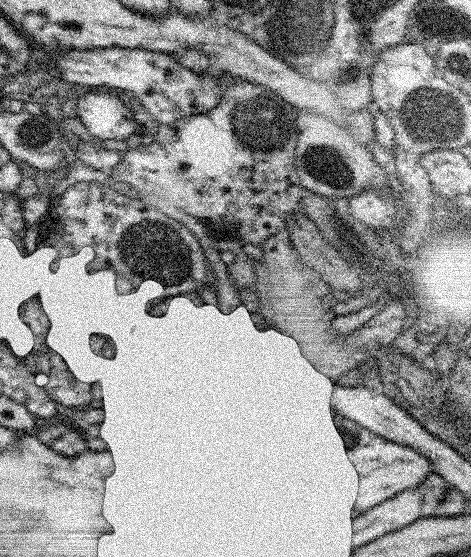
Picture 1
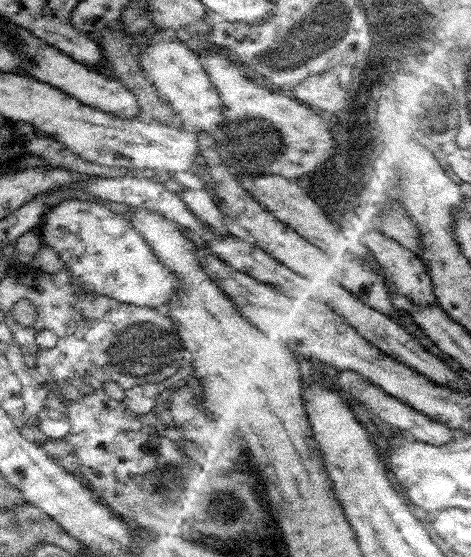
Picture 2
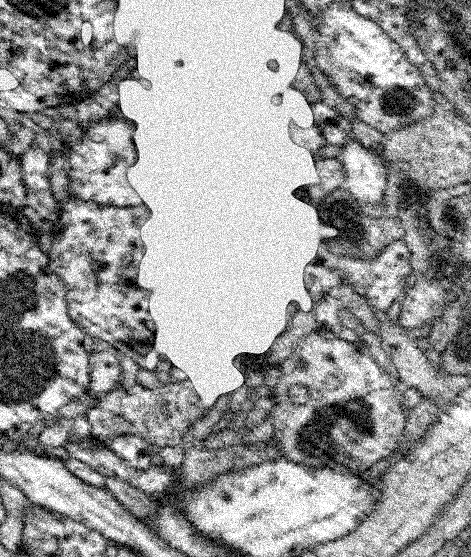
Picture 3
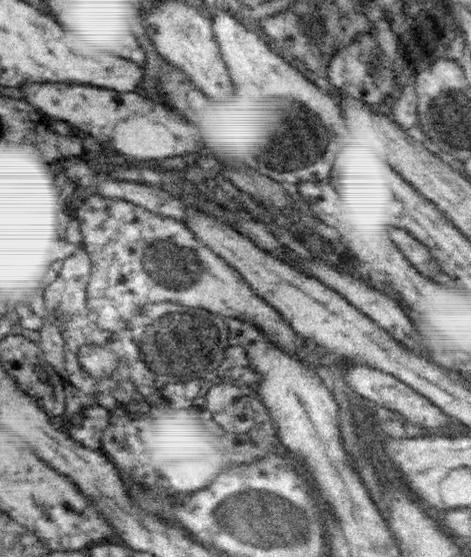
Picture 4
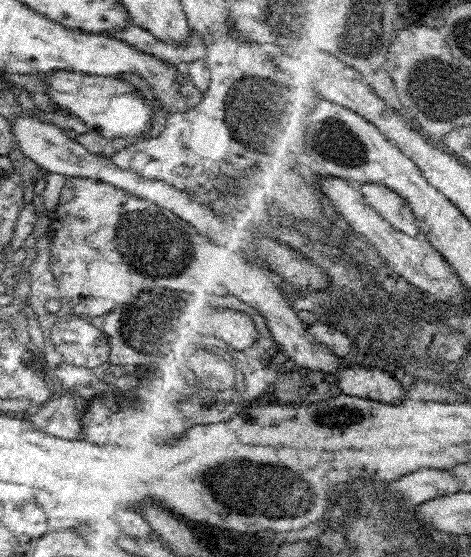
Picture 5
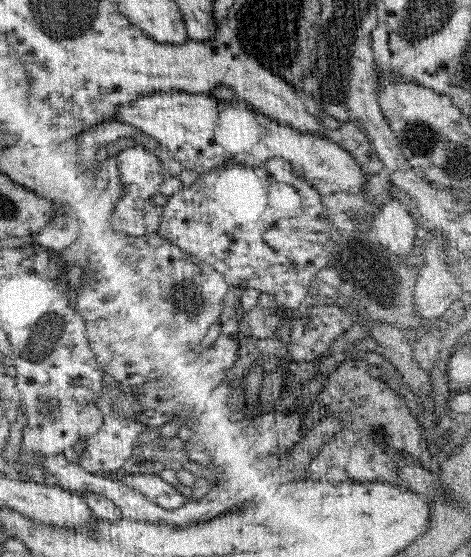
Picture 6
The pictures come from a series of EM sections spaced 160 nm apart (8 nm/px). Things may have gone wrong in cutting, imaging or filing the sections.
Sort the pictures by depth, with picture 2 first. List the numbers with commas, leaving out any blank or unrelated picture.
2, 4, 5, 1, 6, 3

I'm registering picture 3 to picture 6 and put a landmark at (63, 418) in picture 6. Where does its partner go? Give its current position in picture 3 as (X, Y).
(29, 376)

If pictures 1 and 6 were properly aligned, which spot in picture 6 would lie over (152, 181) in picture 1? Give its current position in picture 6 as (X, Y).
(179, 225)

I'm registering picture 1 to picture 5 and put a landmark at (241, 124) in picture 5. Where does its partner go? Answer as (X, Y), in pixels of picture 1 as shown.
(236, 132)

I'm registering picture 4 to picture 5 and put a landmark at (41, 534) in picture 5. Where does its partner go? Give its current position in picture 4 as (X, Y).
(70, 556)

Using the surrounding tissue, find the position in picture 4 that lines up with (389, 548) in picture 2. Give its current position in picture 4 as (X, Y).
(420, 551)

